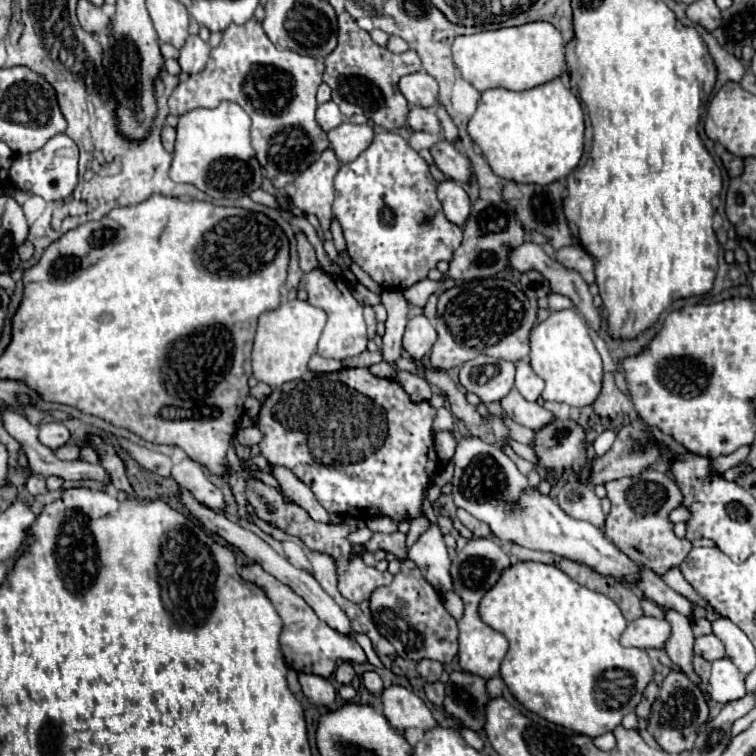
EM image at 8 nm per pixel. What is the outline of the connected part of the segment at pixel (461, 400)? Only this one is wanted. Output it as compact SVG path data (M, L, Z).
M426 369L426 379L434 385L438 385L448 401L450 401L450 409L452 413L466 425L468 433L472 437L478 437L494 447L502 447L502 445L508 445L508 439L510 439L510 429L508 425L504 423L502 415L494 415L494 413L488 413L488 415L482 415L478 411L476 405L470 405L464 397L464 389L456 383L452 383L452 379L444 373L444 371L436 371L436 369Z

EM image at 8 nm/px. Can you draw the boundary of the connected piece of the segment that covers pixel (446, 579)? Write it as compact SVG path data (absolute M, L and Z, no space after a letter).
M432 525L408 551L408 559L416 563L422 571L424 579L436 587L440 595L452 591L452 577L450 577L450 557L442 539L442 533L436 525Z

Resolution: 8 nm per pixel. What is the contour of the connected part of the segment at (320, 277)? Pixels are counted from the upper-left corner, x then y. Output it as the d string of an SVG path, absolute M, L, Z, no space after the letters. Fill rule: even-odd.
M314 269L302 277L302 289L308 291L308 303L328 313L326 327L318 341L318 355L342 361L366 351L368 335L366 335L366 323L362 317L362 303L354 299L350 285L342 277L334 277L324 269Z

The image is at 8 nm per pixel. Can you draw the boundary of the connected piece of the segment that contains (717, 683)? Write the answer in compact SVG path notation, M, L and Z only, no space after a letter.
M718 659L712 663L712 675L706 689L708 695L722 705L742 699L746 695L744 673L740 673L730 659Z

